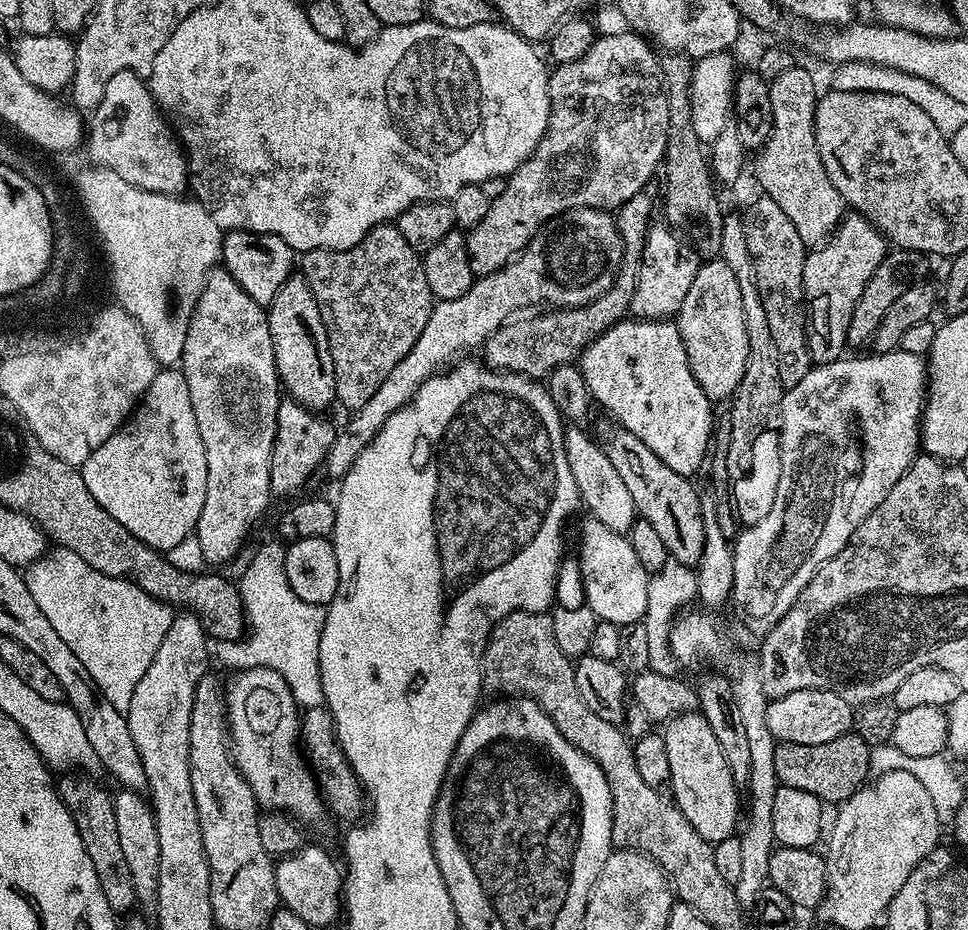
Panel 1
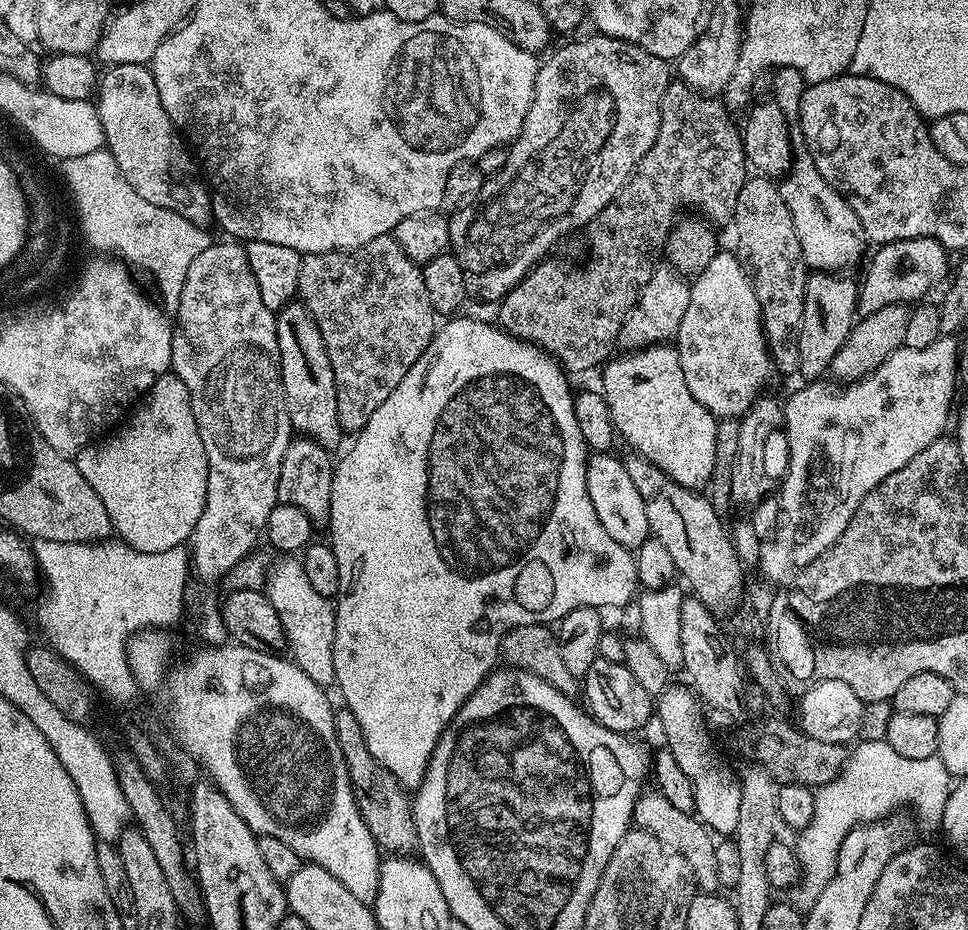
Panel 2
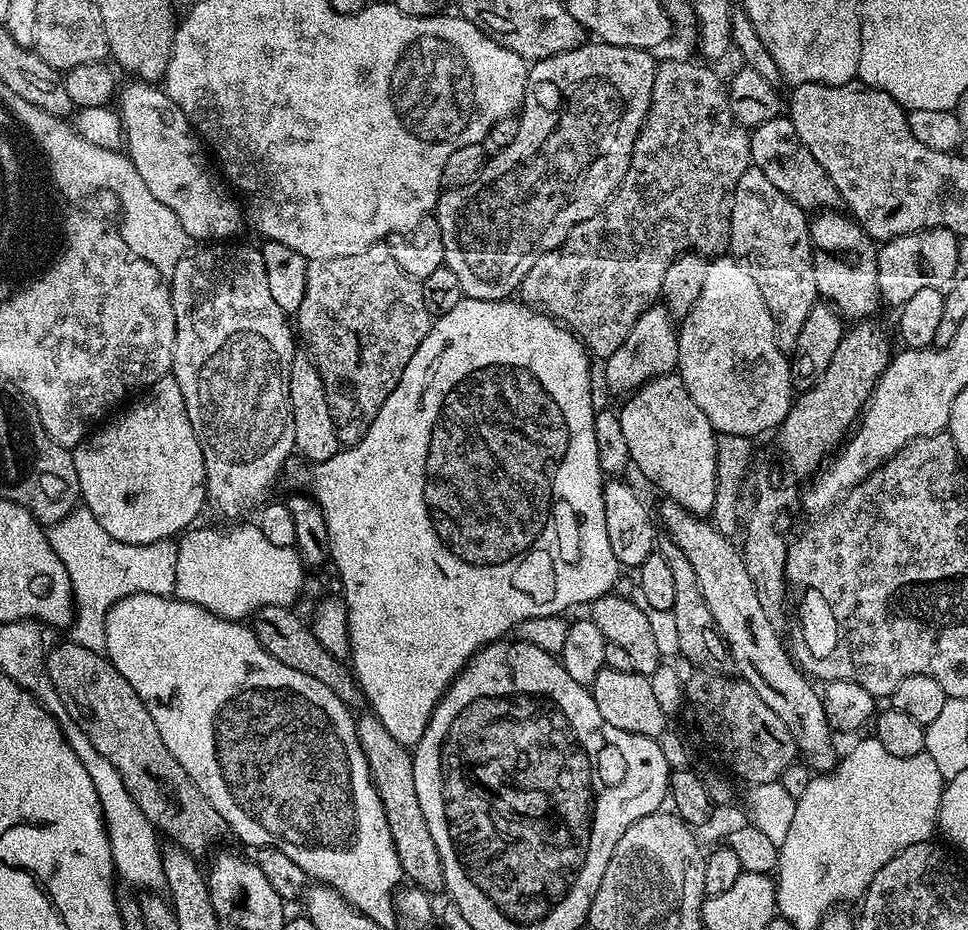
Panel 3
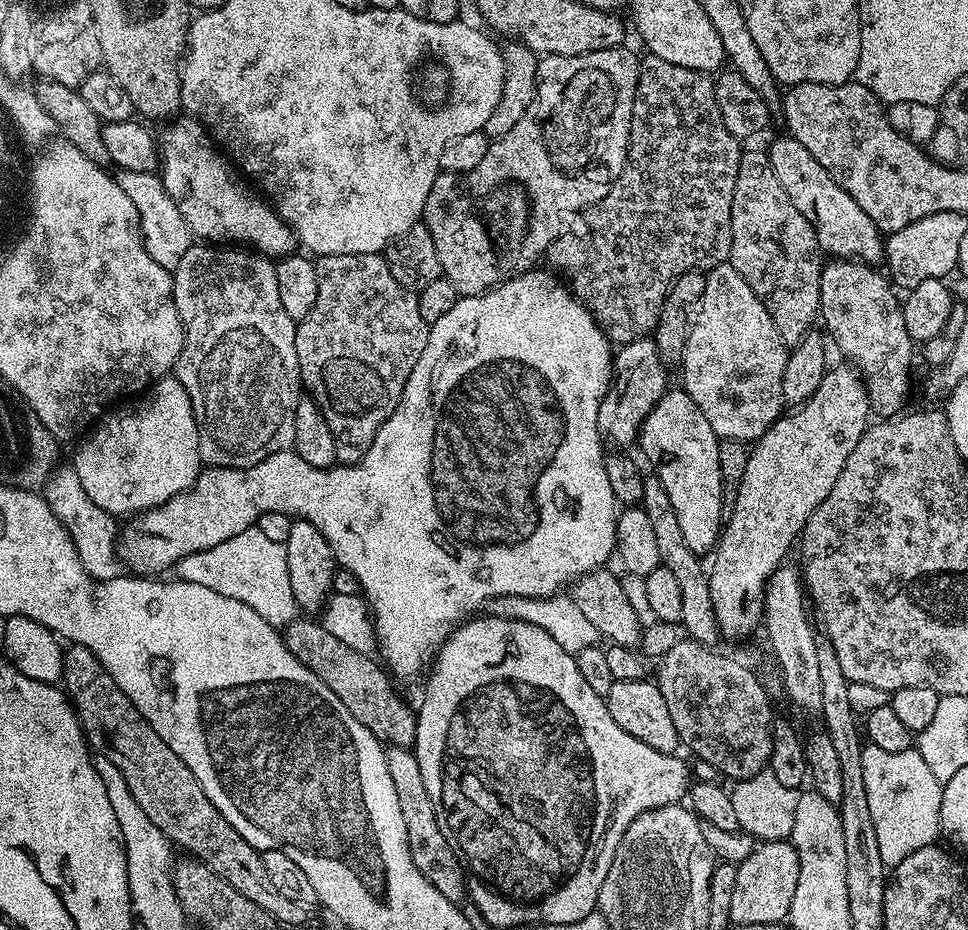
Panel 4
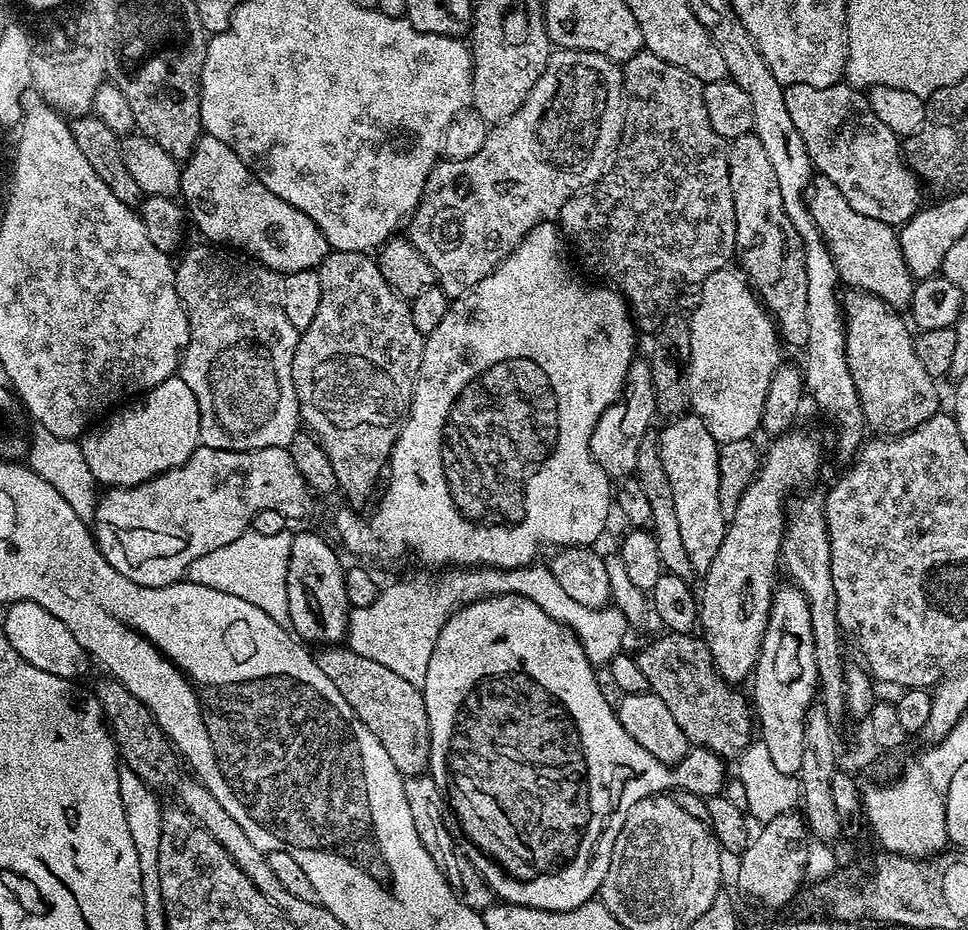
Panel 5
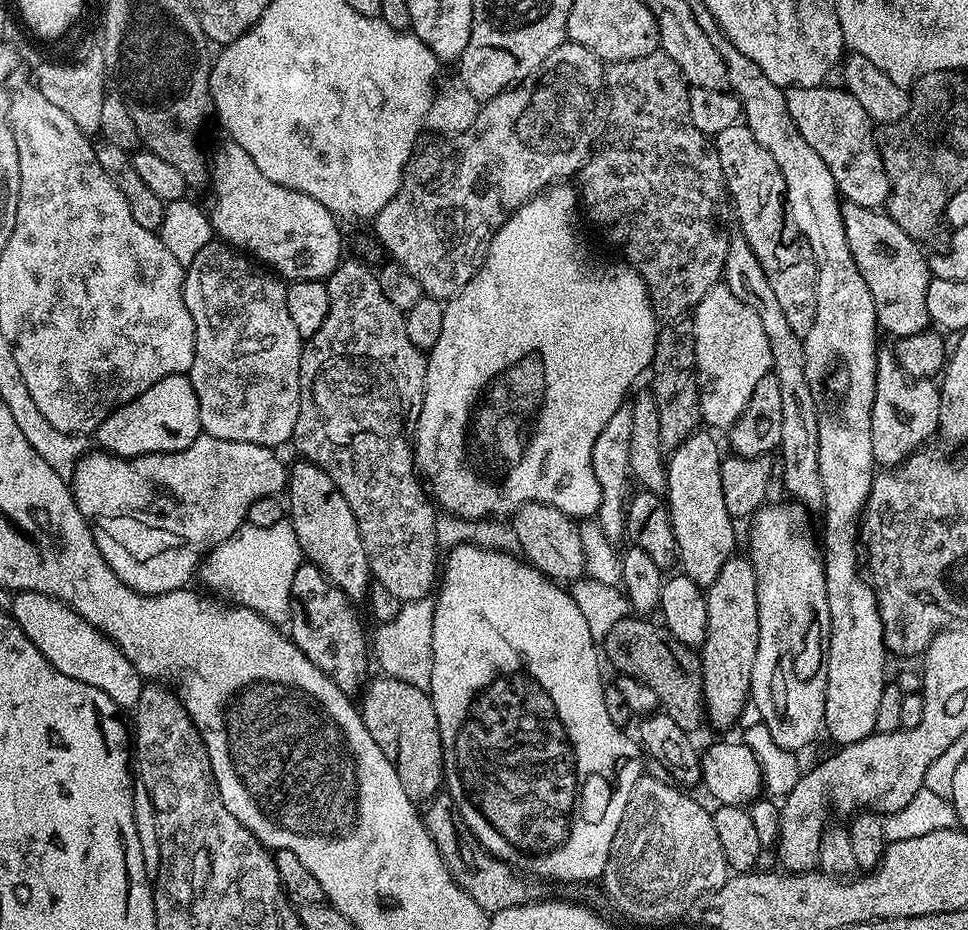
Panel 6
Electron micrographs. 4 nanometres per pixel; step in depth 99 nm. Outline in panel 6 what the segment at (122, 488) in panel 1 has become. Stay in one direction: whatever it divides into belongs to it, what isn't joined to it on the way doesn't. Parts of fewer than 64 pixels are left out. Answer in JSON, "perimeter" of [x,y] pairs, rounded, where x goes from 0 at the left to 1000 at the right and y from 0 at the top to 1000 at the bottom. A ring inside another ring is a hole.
{"perimeter":[[[174,403],[134,433],[120,439],[97,466],[106,485],[118,490],[143,491],[155,487],[187,486],[200,475],[209,461],[205,428],[195,403]]]}

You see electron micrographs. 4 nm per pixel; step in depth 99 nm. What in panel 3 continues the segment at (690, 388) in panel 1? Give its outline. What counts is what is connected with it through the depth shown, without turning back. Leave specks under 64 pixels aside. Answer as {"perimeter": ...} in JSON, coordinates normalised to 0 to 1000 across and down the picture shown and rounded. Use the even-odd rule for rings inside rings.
{"perimeter":[[[701,403],[681,404],[658,417],[638,439],[643,468],[651,480],[651,496],[667,515],[679,520],[691,538],[710,551],[730,556],[739,543],[739,482],[741,465],[713,428]]]}

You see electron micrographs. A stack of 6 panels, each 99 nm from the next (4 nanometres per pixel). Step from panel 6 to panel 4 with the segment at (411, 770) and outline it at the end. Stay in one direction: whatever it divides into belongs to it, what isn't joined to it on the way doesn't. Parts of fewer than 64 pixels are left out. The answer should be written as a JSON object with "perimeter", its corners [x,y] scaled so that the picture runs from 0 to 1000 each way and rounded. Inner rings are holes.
{"perimeter":[[[307,665],[292,676],[291,683],[300,703],[304,703],[316,720],[333,729],[333,733],[353,751],[353,759],[357,759],[357,763],[362,763],[362,768],[366,768],[366,772],[370,772],[370,776],[374,776],[374,781],[378,781],[389,796],[407,804],[426,804],[429,801],[430,766],[427,758],[425,761],[409,745],[406,728],[392,713],[388,715],[383,704],[362,698],[322,665]]]}

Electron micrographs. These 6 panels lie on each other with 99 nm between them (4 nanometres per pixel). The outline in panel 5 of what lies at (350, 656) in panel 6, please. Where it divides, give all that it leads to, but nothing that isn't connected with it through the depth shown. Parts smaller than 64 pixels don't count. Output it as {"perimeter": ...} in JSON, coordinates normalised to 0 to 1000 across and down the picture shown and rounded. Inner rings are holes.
{"perimeter":[[[307,571],[302,577],[300,604],[295,613],[295,647],[300,675],[311,689],[319,688],[314,689],[319,694],[347,695],[360,682],[362,651],[355,625],[357,611],[355,606],[351,608],[352,595],[348,594],[326,572]]]}

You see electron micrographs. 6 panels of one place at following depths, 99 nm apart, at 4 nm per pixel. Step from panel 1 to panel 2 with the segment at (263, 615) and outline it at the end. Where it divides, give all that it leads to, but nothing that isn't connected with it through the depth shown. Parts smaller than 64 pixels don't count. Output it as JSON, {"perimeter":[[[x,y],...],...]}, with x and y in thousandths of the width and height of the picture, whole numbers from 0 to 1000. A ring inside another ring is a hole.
{"perimeter":[[[293,596],[285,601],[289,602],[283,603],[282,606],[280,603],[275,615],[275,640],[279,652],[287,660],[287,669],[291,669],[296,700],[302,700],[300,709],[330,740],[338,741],[347,729],[343,703],[347,672],[344,646],[324,634],[322,624],[316,622],[313,605],[305,597]]]}

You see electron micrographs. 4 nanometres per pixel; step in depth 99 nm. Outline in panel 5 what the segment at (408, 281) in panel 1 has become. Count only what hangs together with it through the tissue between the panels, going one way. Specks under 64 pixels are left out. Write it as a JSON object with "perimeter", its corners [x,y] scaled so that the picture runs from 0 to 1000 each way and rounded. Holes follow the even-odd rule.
{"perimeter":[[[340,270],[335,281],[332,282],[329,291],[333,303],[333,326],[329,329],[329,338],[324,338],[324,346],[320,346],[317,355],[310,358],[310,367],[306,369],[304,376],[302,401],[304,402],[304,415],[310,433],[310,449],[313,459],[325,469],[333,480],[333,484],[337,484],[337,492],[341,492],[341,501],[345,501],[348,526],[352,530],[355,528],[355,533],[362,541],[376,542],[380,537],[382,537],[381,539],[385,537],[386,530],[398,511],[405,481],[413,466],[413,457],[417,455],[417,448],[421,445],[421,438],[426,435],[428,415],[431,406],[434,405],[440,363],[434,358],[432,351],[428,351],[428,342],[424,342],[423,324],[415,322],[405,311],[403,303],[399,303],[399,299],[395,299],[395,290],[388,285],[387,278],[381,272]]]}

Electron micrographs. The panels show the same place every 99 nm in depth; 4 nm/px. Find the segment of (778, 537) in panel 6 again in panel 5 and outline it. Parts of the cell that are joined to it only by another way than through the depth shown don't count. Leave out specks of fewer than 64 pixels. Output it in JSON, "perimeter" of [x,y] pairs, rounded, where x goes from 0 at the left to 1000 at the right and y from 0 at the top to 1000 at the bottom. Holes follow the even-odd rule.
{"perimeter":[[[811,627],[798,639],[787,699],[775,728],[775,753],[783,775],[784,795],[791,800],[796,818],[807,831],[822,834],[829,824],[831,778],[836,761],[844,752],[847,730],[842,712],[837,652],[820,627]]]}

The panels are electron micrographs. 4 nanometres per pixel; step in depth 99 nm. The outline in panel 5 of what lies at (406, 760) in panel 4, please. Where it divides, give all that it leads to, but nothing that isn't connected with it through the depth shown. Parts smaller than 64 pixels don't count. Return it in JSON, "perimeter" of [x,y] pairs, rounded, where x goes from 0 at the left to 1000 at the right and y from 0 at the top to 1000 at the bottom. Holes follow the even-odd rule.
{"perimeter":[[[435,832],[423,834],[418,838],[417,848],[419,849],[419,862],[424,867],[424,875],[428,878],[428,892],[432,892],[432,901],[436,903],[436,910],[448,923],[448,927],[455,930],[459,942],[463,945],[463,952],[467,960],[486,974],[491,981],[499,982],[500,977],[508,975],[510,965],[503,946],[496,941],[495,935],[485,927],[478,919],[475,920],[467,913],[467,903],[459,896],[459,873],[461,877],[461,861],[459,853],[454,845],[446,840],[445,833]]]}

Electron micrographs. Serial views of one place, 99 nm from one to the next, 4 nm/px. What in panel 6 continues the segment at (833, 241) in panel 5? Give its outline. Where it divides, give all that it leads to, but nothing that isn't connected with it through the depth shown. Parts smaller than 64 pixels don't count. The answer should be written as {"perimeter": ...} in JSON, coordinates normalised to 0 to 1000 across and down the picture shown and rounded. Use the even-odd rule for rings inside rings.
{"perimeter":[[[875,217],[869,218],[868,230],[872,235],[874,260],[878,267],[878,273],[882,275],[882,282],[895,308],[899,312],[899,320],[903,320],[903,333],[905,334],[905,347],[910,354],[923,357],[923,362],[939,361],[956,356],[961,345],[957,338],[957,308],[961,300],[961,284],[955,280],[955,271],[951,263],[928,239],[924,239],[916,227],[886,222]]]}

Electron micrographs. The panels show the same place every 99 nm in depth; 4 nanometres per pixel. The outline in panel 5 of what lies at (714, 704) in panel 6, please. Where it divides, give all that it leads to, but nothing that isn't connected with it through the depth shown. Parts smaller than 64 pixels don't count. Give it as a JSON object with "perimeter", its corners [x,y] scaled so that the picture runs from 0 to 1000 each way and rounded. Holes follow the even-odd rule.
{"perimeter":[[[815,462],[809,469],[801,470],[796,474],[798,478],[788,487],[787,498],[785,504],[781,508],[781,512],[775,518],[772,527],[767,531],[765,539],[762,542],[762,548],[759,549],[756,559],[751,560],[748,577],[746,578],[746,587],[742,591],[742,596],[738,600],[738,604],[733,609],[733,613],[725,616],[725,624],[727,629],[721,632],[721,675],[725,681],[725,687],[730,692],[738,716],[742,720],[742,725],[747,729],[750,734],[757,738],[764,738],[764,734],[772,732],[776,728],[785,700],[787,699],[787,686],[791,682],[791,673],[793,672],[793,661],[795,660],[795,652],[798,651],[798,639],[802,624],[802,611],[804,615],[804,608],[807,605],[806,588],[808,587],[808,578],[810,577],[810,566],[812,562],[812,541],[810,537],[813,535],[814,529],[818,529],[825,523],[830,516],[839,516],[847,508],[847,473],[843,469],[838,469],[835,465],[822,465],[823,462]]]}

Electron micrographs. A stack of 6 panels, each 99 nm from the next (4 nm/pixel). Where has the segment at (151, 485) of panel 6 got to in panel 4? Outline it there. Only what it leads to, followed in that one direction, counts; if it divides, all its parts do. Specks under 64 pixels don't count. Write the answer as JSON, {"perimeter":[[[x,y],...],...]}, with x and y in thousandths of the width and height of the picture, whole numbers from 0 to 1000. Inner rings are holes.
{"perimeter":[[[269,499],[257,503],[221,503],[208,506],[199,522],[191,529],[184,530],[171,541],[153,549],[137,554],[131,560],[132,565],[122,572],[122,597],[129,608],[132,606],[137,616],[148,617],[157,622],[181,612],[182,606],[192,596],[200,596],[209,591],[217,591],[217,587],[225,587],[225,583],[233,583],[233,578],[242,578],[242,574],[250,574],[250,570],[261,567],[271,553],[280,549],[273,542],[273,506]]]}

